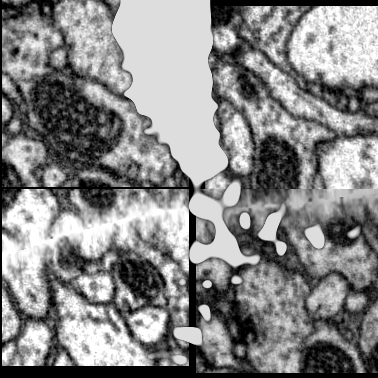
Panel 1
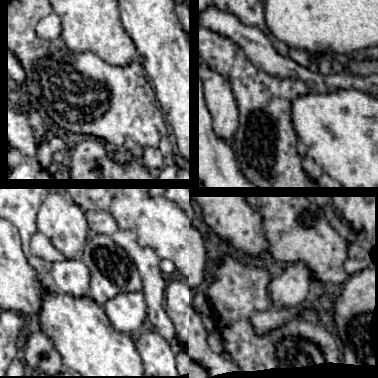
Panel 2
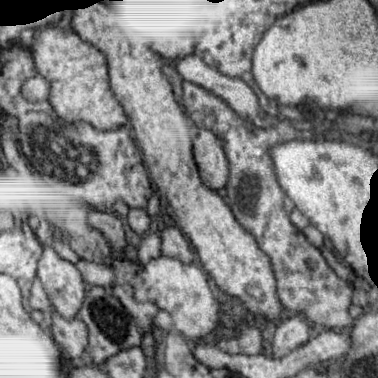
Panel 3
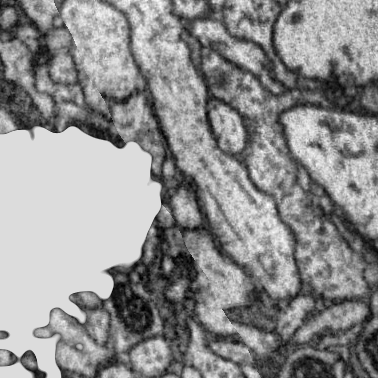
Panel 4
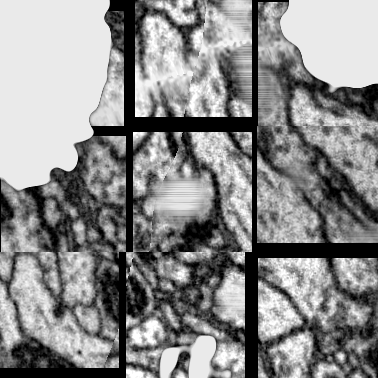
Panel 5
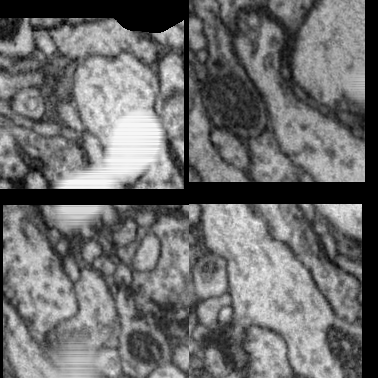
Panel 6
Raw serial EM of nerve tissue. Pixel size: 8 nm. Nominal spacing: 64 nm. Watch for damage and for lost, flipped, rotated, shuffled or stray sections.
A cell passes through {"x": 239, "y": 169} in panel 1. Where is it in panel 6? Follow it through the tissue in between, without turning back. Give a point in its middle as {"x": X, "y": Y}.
{"x": 231, "y": 150}

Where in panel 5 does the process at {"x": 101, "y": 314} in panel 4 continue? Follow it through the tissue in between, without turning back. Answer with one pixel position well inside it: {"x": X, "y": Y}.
{"x": 88, "y": 317}

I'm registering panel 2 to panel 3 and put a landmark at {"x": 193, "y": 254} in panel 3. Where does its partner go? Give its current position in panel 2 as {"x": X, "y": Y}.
{"x": 192, "y": 211}

